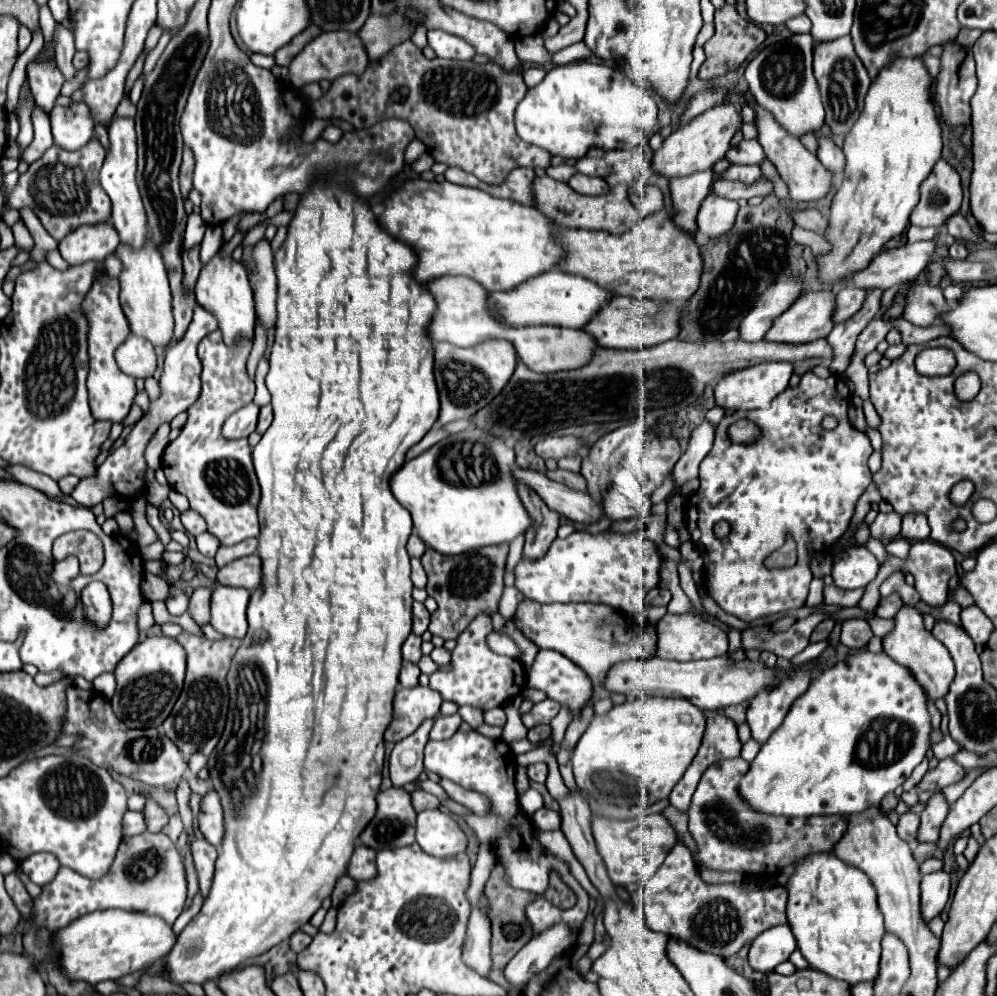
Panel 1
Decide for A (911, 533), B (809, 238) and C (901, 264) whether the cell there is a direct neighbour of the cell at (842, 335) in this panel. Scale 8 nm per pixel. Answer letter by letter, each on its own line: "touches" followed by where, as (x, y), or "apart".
A: apart
B: apart
C: touches (876, 288)

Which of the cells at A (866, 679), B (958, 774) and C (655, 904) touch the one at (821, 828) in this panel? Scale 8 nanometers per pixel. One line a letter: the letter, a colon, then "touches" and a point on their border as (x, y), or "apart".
A: touches (752, 804)
B: apart
C: touches (693, 860)

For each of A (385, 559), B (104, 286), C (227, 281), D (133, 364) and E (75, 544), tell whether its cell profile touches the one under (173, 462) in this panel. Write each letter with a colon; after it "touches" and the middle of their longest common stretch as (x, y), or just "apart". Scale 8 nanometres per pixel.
A: touches (260, 491)
B: apart
C: touches (235, 340)
D: apart
E: apart

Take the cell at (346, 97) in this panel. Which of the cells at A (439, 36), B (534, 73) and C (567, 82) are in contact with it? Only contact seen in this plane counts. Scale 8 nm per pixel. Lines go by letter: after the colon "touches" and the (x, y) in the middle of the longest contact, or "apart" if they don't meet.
A: touches (454, 58)
B: touches (524, 81)
C: touches (517, 132)

